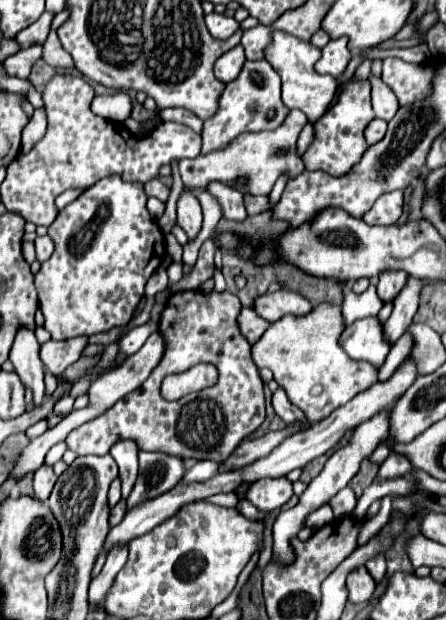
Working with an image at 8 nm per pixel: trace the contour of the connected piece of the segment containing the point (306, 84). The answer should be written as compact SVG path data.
M274 32L272 44L266 48L266 60L282 78L282 100L290 110L302 110L310 122L318 122L330 108L338 82L330 76L320 76L314 70L314 64L320 58L320 50L308 42L298 40L296 36Z

